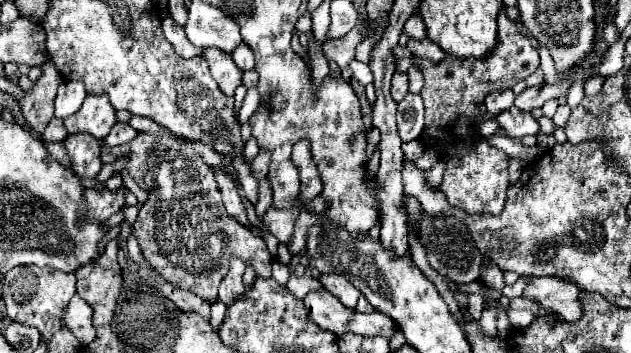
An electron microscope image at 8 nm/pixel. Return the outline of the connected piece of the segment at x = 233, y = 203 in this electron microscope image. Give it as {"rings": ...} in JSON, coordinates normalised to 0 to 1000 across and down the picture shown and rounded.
{"rings":[[[336,476],[339,499],[342,499],[342,516],[345,516],[345,533],[352,544],[352,567],[355,567],[355,584],[358,584],[358,601],[374,618],[380,635],[393,640],[393,618],[390,618],[390,595],[380,572],[380,555],[377,555],[377,538],[374,538],[374,521],[368,510],[365,493],[358,493],[352,476]]]}

